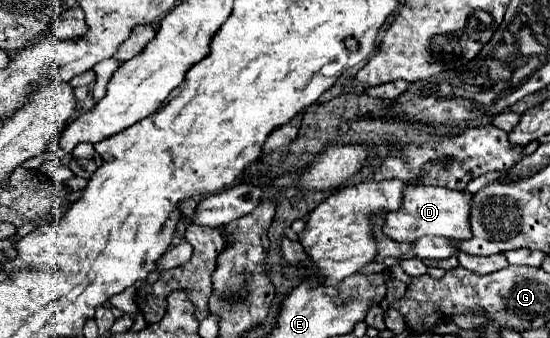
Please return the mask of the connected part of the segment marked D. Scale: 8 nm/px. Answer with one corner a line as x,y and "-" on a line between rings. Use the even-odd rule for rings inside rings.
417,185
405,191
405,199
399,211
387,213
385,217
385,233
395,241
415,241
423,235
441,235
455,241
471,239
471,223
467,223
467,215
471,213
473,193
467,191
447,191
447,187
435,185

